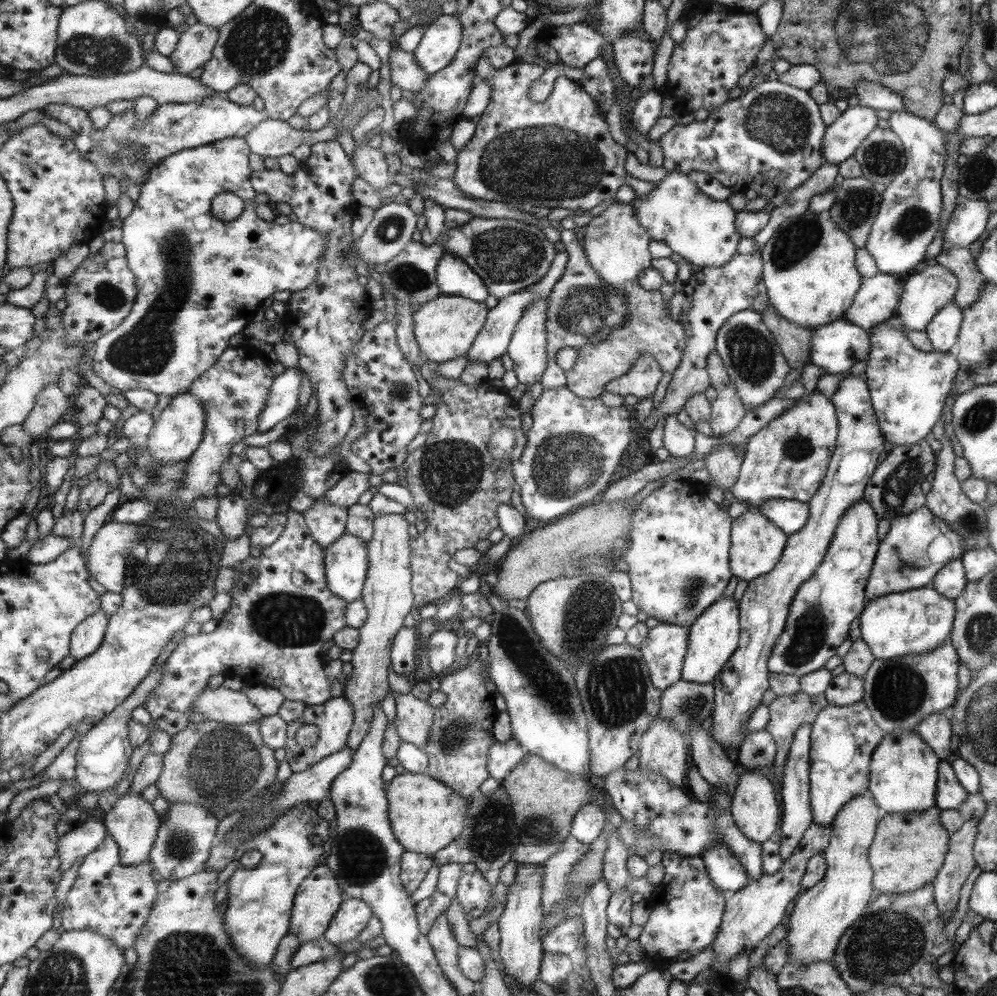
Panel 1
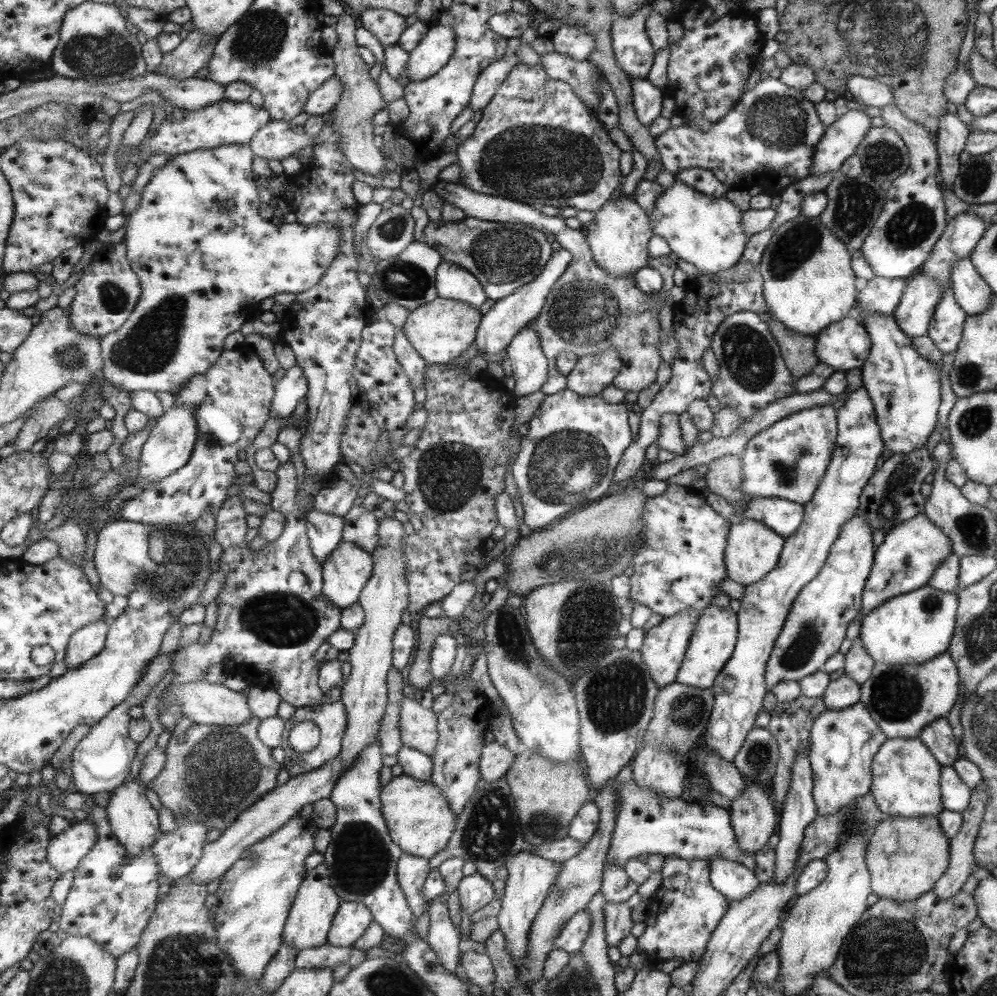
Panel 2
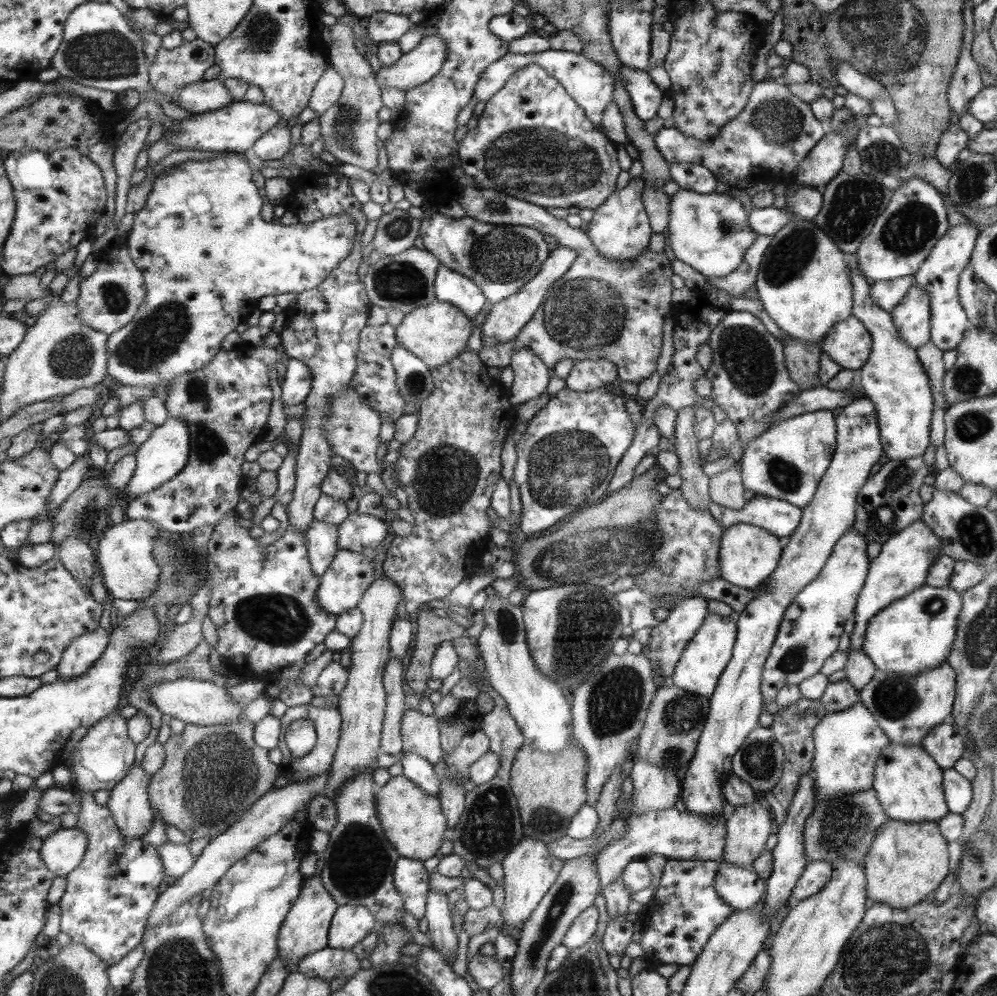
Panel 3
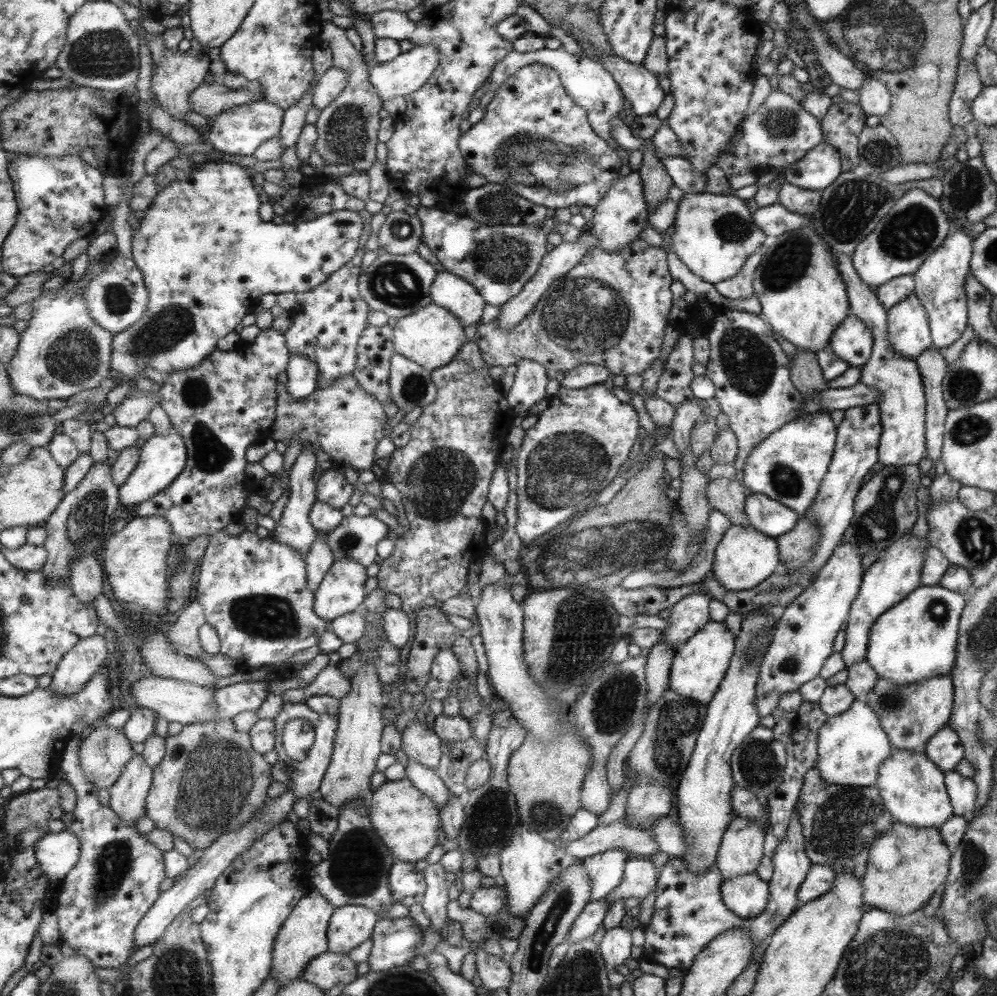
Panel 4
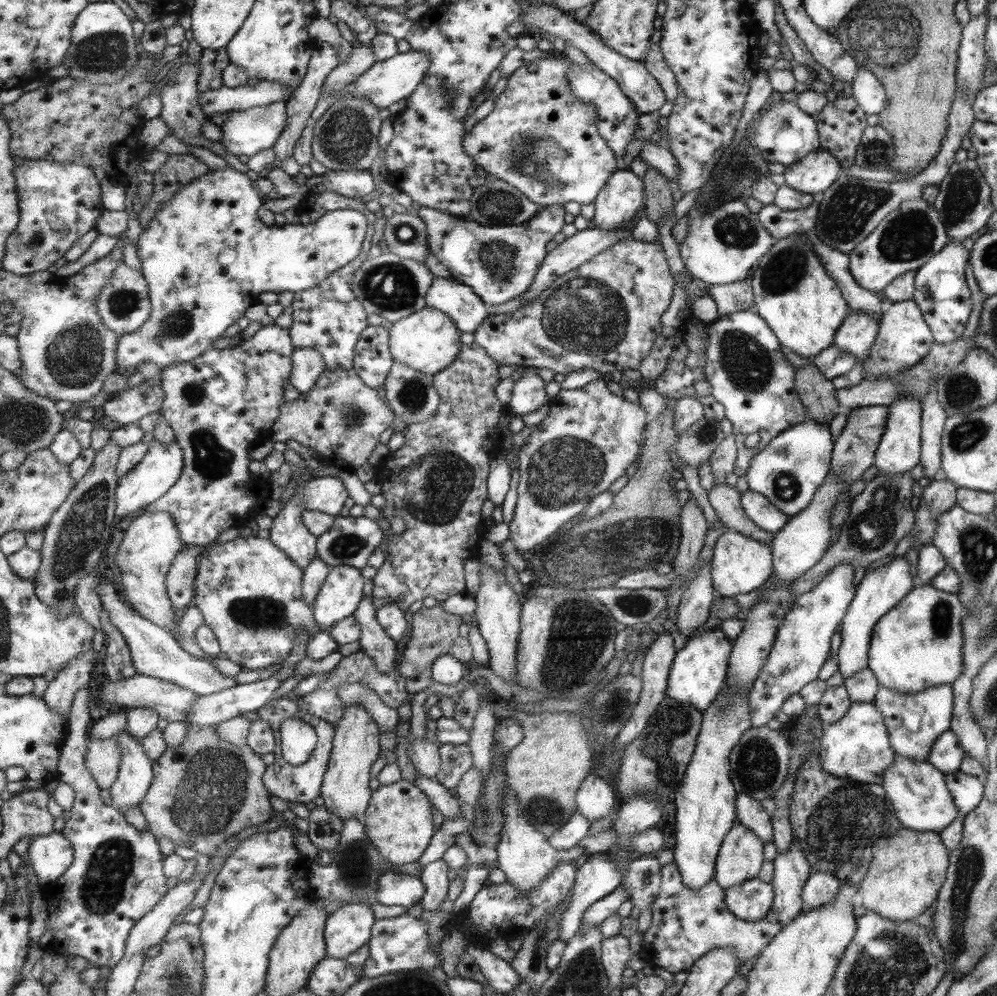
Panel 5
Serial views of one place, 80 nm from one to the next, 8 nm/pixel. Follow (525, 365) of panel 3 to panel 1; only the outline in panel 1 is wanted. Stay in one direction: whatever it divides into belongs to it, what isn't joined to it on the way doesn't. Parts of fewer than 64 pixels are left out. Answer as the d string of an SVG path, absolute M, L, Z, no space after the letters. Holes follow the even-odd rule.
M540 298L528 308L516 326L508 355L516 364L514 372L520 383L531 386L547 372L547 309L550 298Z

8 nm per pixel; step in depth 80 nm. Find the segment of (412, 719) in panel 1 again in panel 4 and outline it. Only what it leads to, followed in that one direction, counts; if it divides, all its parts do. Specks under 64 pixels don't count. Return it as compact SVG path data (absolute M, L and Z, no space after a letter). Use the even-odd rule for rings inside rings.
M417 719L411 720L403 731L402 750L409 761L423 764L427 768L437 770L444 750L444 740L434 731L427 731L425 725Z

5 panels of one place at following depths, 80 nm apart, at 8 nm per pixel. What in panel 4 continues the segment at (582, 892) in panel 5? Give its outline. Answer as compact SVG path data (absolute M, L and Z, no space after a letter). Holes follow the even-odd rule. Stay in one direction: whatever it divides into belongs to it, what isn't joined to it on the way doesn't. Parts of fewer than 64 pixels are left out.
M614 848L583 860L592 886L591 901L600 901L621 882L627 858L624 848Z

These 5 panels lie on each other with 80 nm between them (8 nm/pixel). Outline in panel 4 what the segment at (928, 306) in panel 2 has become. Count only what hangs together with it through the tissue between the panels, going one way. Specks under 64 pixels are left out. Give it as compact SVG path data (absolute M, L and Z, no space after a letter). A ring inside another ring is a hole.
M914 293L888 308L886 319L887 339L897 354L915 360L933 347L928 315Z

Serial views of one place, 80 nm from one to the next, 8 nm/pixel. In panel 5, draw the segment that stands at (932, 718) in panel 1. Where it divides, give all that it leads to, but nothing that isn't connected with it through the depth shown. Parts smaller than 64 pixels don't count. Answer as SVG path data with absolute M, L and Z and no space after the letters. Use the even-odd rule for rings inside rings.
M947 730L934 742L929 752L927 762L932 763L941 774L949 774L959 771L961 759L964 758L963 750L957 737Z

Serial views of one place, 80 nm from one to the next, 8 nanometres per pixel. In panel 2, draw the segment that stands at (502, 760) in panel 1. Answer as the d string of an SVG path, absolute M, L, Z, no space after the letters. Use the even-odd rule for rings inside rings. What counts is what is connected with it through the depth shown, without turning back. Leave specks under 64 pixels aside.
M492 741L484 746L481 756L481 778L487 783L494 783L505 777L517 760L517 755L508 747Z

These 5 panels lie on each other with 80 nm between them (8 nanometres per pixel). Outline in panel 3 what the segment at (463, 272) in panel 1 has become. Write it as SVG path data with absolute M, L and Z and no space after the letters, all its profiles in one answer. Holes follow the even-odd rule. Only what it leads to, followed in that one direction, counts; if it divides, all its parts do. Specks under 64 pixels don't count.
M442 266L438 271L436 295L441 302L450 302L460 308L469 318L477 318L488 299L473 279L447 266Z

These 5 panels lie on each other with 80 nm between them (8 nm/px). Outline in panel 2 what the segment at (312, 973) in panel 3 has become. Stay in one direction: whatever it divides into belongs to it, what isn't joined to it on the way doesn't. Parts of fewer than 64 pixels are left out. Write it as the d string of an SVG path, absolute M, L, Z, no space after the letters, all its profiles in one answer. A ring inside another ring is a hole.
M327 943L324 946L299 951L297 969L321 970L337 968L339 964L348 964L355 969L366 962L366 952L354 947L337 947Z

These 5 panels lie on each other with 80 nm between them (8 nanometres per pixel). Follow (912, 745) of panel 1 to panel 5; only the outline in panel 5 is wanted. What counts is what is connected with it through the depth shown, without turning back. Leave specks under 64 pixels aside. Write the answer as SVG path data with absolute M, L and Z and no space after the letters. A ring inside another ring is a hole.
M896 755L892 766L886 770L884 780L879 785L888 796L893 810L896 810L902 828L917 832L939 833L960 816L948 789L945 775L925 760L909 760Z

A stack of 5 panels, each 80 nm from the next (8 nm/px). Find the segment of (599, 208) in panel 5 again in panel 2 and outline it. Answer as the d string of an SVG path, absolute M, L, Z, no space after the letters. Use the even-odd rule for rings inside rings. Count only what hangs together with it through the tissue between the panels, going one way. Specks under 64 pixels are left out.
M633 194L619 195L596 211L586 234L601 270L607 271L613 278L627 278L639 268L647 266L651 227L650 220L647 220L645 211L633 199Z

